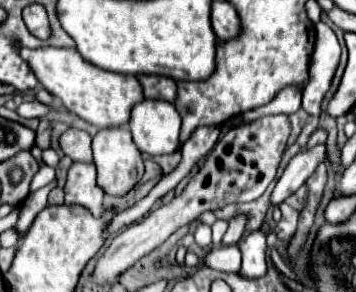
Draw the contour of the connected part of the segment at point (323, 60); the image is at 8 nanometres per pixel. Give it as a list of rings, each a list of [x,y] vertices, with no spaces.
[[[320,23],[316,25],[316,45],[310,63],[310,83],[302,93],[302,109],[312,115],[322,115],[322,99],[330,91],[334,73],[340,63],[340,43],[334,31]]]

